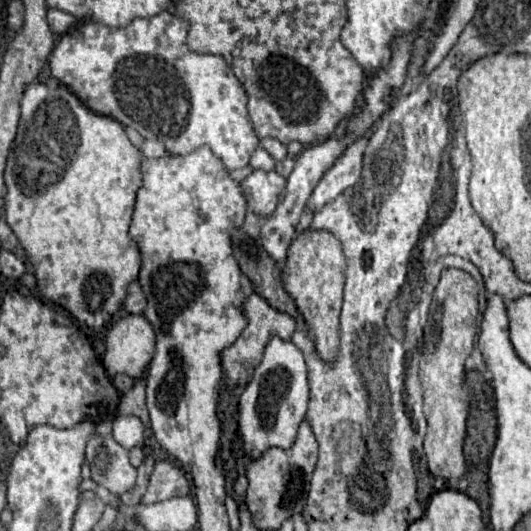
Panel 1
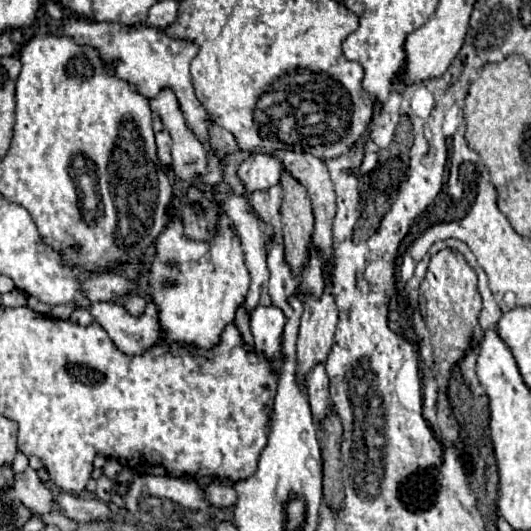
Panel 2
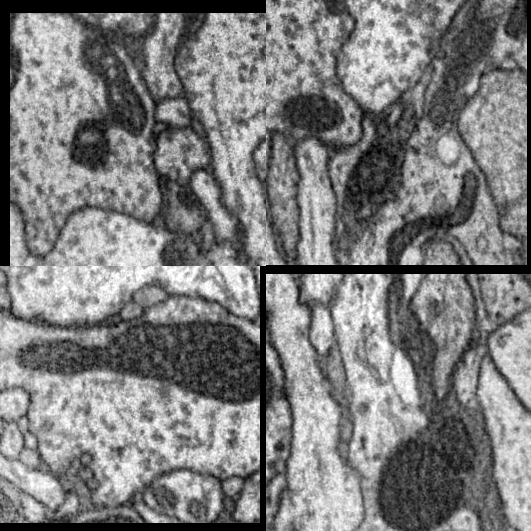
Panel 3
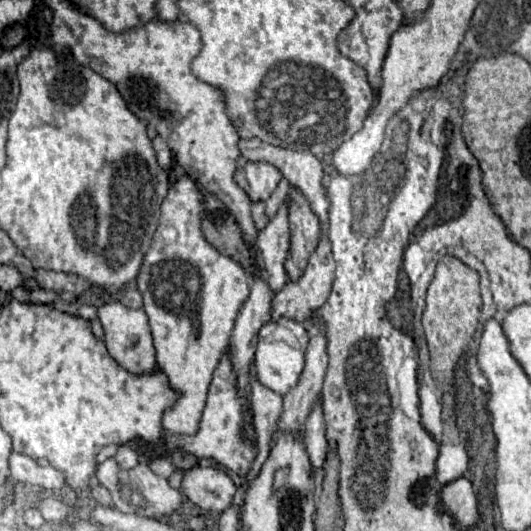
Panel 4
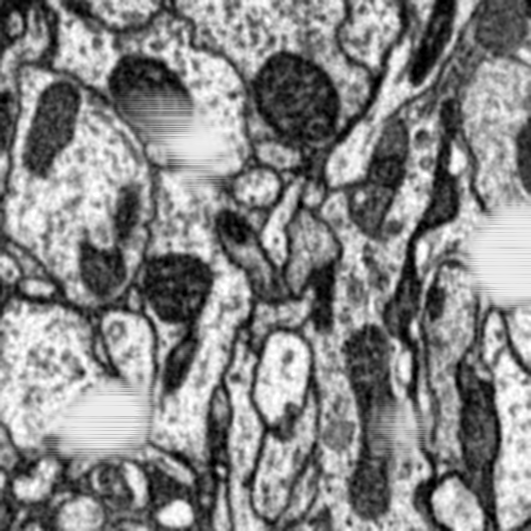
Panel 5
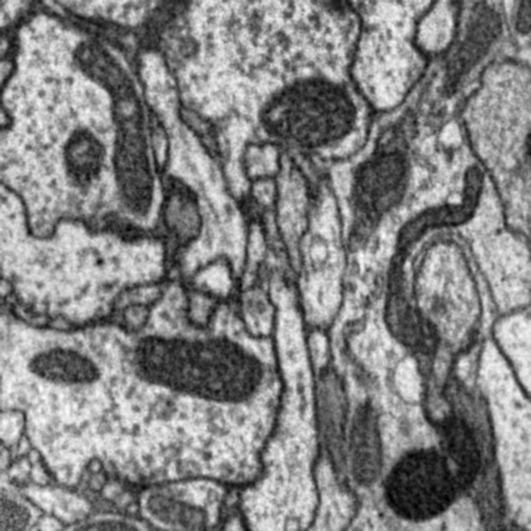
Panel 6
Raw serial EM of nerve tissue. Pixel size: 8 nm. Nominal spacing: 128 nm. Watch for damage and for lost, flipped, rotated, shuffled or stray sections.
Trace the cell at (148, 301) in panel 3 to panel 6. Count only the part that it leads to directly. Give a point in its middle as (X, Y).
(146, 296)

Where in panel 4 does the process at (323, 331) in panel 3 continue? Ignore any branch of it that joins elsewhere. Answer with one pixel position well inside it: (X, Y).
(315, 434)

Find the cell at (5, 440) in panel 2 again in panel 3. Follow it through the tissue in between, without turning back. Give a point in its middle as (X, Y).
(11, 405)

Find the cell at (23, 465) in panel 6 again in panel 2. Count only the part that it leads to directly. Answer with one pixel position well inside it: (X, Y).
(36, 496)

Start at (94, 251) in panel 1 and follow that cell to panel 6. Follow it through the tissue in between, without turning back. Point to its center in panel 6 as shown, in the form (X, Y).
(78, 145)

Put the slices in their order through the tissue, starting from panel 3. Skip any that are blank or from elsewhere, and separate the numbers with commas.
3, 6, 2, 4, 5, 1

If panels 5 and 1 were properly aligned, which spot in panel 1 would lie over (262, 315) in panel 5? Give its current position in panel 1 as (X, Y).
(262, 315)

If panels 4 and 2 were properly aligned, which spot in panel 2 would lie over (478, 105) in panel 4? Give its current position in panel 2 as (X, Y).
(478, 105)

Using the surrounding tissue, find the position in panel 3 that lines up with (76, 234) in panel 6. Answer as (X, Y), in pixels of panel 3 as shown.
(86, 247)

